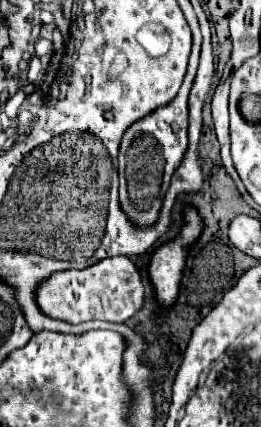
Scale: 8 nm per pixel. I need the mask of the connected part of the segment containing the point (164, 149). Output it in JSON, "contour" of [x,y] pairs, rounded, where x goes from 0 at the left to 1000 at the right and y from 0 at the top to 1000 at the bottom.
{"contour":[[[736,73],[736,87],[743,87],[743,101],[736,101],[720,171],[667,241],[513,288],[513,297],[483,307],[460,340],[460,363],[452,363],[460,405],[490,405],[490,433],[460,433],[460,489],[483,499],[498,522],[536,536],[582,532],[605,518],[621,471],[651,438],[651,419],[667,400],[690,391],[705,358],[720,349],[720,218],[736,208],[736,194],[759,166],[759,138],[766,138],[766,110],[774,110],[766,73]]]}

